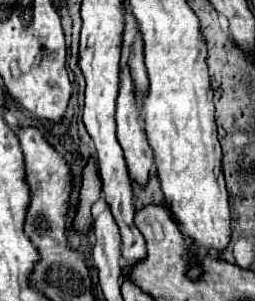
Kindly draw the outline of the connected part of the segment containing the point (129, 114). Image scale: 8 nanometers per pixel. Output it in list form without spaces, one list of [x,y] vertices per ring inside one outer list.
[[[126,64],[120,68],[120,92],[116,98],[116,124],[118,140],[130,170],[130,178],[138,184],[148,182],[148,172],[154,166],[154,152],[148,144],[146,132],[140,124],[140,110],[136,104],[134,80]]]

